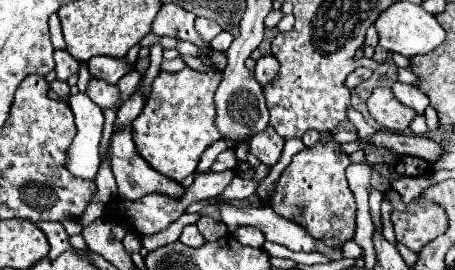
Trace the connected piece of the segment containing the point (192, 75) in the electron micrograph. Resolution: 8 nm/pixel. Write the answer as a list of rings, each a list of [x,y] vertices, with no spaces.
[[[183,68],[179,72],[159,72],[153,80],[151,96],[147,98],[143,112],[133,122],[133,140],[139,154],[163,176],[183,182],[197,170],[201,154],[215,140],[221,140],[221,132],[215,126],[215,90],[223,80],[223,72],[209,70],[197,72]]]

